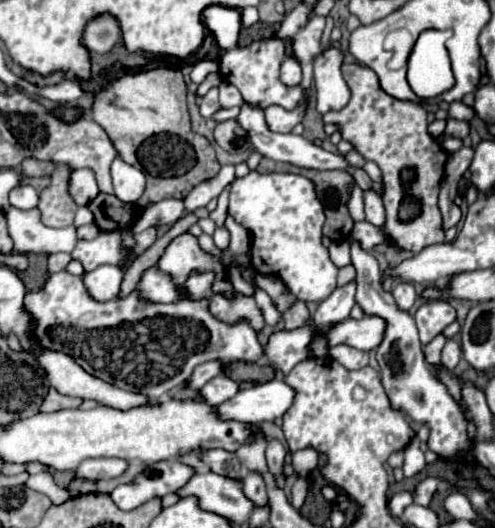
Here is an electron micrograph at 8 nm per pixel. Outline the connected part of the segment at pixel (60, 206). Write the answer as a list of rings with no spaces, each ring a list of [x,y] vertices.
[[[56,166],[56,170],[50,174],[50,184],[40,192],[38,210],[42,216],[42,224],[50,228],[64,228],[74,222],[78,204],[68,192],[70,174],[70,166]]]

